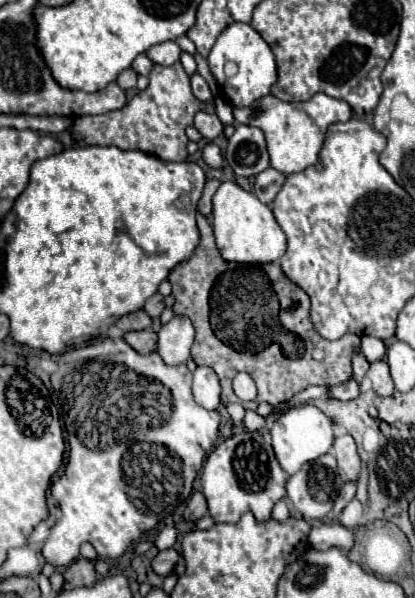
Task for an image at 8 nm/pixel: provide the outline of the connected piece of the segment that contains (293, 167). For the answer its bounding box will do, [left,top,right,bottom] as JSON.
[233,93,353,175]

